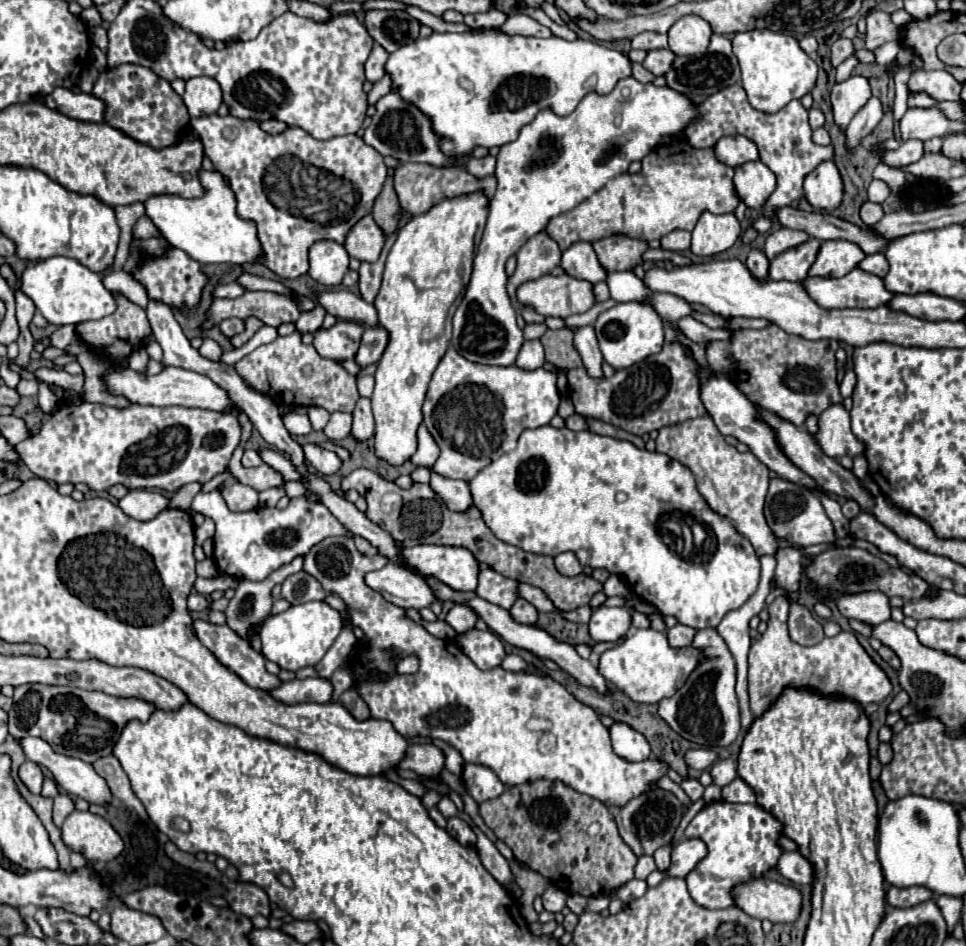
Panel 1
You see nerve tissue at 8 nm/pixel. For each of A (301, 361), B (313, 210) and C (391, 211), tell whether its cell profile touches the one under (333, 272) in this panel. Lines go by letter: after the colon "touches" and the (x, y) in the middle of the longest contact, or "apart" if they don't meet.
A: apart
B: touches (316, 242)
C: apart

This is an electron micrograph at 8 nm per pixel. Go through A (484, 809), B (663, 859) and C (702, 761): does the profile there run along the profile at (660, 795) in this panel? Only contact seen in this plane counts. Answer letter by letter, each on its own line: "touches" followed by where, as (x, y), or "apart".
A: touches (621, 835)
B: touches (662, 846)
C: apart

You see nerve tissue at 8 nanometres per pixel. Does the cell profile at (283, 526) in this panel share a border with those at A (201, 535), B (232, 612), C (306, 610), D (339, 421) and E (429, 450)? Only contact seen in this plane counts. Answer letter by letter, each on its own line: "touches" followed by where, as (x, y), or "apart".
A: touches (215, 525)
B: touches (272, 572)
C: apart
D: apart
E: apart

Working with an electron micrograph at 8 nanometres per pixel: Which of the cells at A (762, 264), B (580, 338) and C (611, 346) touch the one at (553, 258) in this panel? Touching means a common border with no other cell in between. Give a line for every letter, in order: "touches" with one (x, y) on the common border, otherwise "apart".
A: apart
B: apart
C: apart

